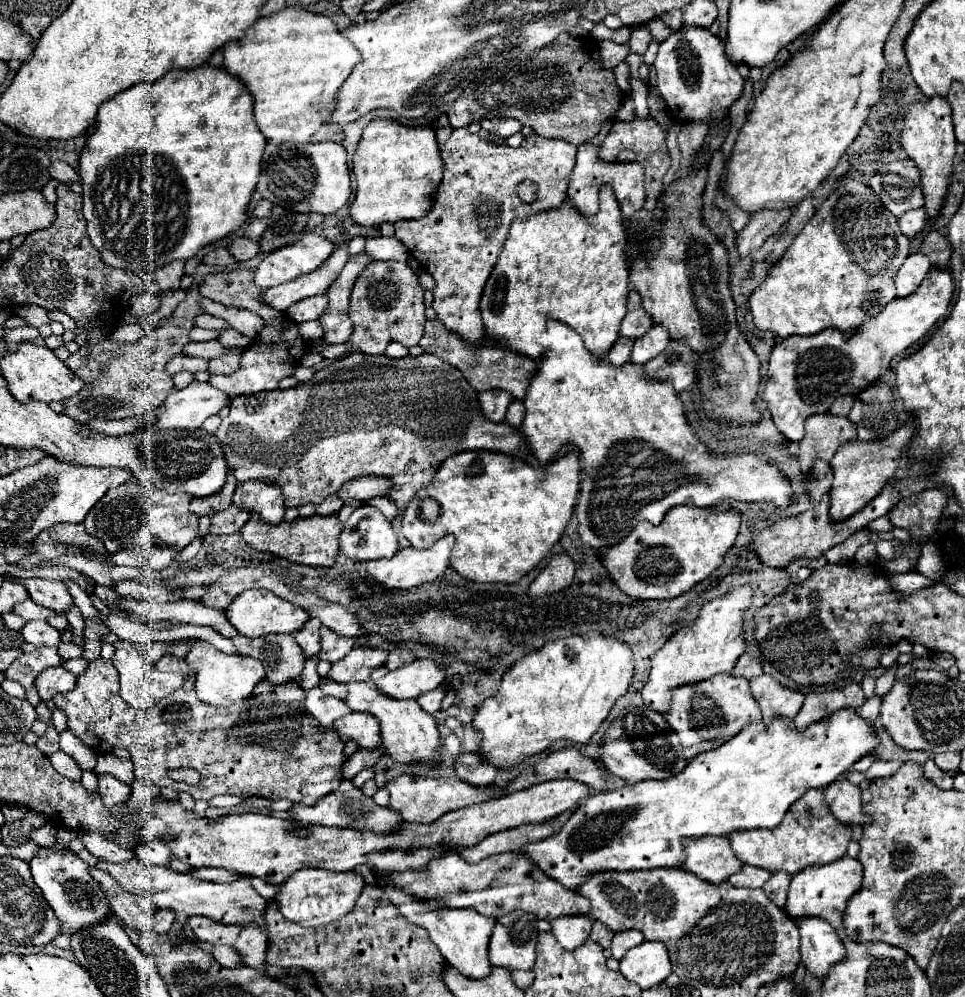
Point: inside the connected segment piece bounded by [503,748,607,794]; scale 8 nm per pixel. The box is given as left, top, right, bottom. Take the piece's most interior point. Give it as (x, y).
(568, 763)

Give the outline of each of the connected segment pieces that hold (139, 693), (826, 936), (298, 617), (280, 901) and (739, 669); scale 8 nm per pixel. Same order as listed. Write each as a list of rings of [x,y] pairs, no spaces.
[[[119,640],[115,644],[115,654],[111,656],[111,662],[115,666],[115,670],[119,672],[119,684],[121,684],[121,698],[125,702],[129,702],[135,708],[151,708],[155,706],[161,698],[169,696],[171,692],[175,692],[177,688],[183,686],[183,676],[175,674],[175,672],[161,672],[155,668],[155,664],[141,654],[139,650],[135,650],[135,644],[127,642],[127,640]]]
[[[803,918],[797,924],[801,930],[801,962],[821,980],[833,964],[845,958],[845,946],[835,928],[821,918]]]
[[[245,590],[231,602],[231,606],[227,608],[227,616],[229,616],[229,622],[237,628],[237,632],[247,638],[259,638],[267,634],[293,634],[301,630],[309,620],[309,614],[303,608],[267,590]]]
[[[305,868],[291,874],[279,886],[279,892],[273,900],[279,906],[279,912],[287,920],[311,928],[311,926],[323,926],[323,924],[341,920],[345,914],[349,914],[363,886],[365,886],[365,880],[355,872],[331,872],[321,868]]]
[[[743,654],[737,662],[737,666],[733,668],[733,676],[741,676],[741,678],[747,678],[747,680],[751,680],[759,674],[763,674],[761,664],[755,658],[751,658],[749,654]]]

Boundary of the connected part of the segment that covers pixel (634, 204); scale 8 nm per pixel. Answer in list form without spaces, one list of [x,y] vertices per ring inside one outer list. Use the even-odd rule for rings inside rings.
[[[581,144],[577,148],[577,164],[575,164],[575,168],[569,176],[569,198],[575,206],[575,210],[579,210],[579,214],[593,216],[593,214],[597,214],[599,188],[609,184],[615,190],[623,218],[629,218],[631,214],[641,210],[643,202],[645,202],[645,188],[643,188],[643,174],[645,172],[643,172],[643,166],[641,164],[605,164],[597,158],[597,150],[599,150],[599,146],[591,146],[591,144]]]

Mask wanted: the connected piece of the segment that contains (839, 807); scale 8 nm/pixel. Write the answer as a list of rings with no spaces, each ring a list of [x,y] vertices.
[[[841,778],[827,786],[825,800],[829,804],[829,810],[833,810],[835,818],[843,824],[859,824],[865,826],[871,822],[869,814],[863,812],[861,804],[861,788],[851,784],[849,780]]]

